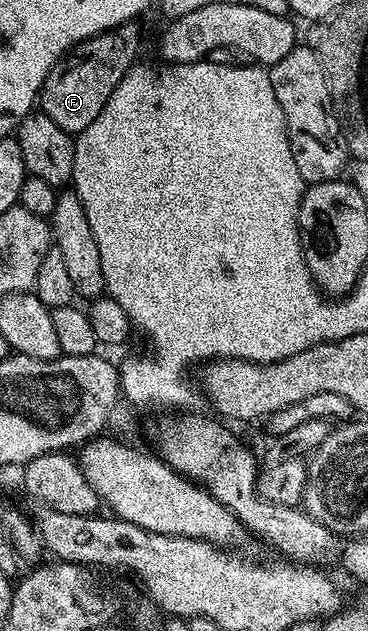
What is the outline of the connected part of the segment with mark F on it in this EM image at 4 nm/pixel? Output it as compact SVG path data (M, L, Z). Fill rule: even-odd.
M133 22L123 24L111 32L100 32L98 36L92 36L82 44L76 44L73 51L65 53L61 61L49 71L39 93L39 108L47 114L47 118L51 118L51 122L55 122L55 126L70 134L76 134L87 130L87 126L91 126L91 122L99 118L99 110L107 106L107 98L111 98L115 86L119 86L121 79L138 59L137 51L141 48L141 36L137 33L137 26Z

